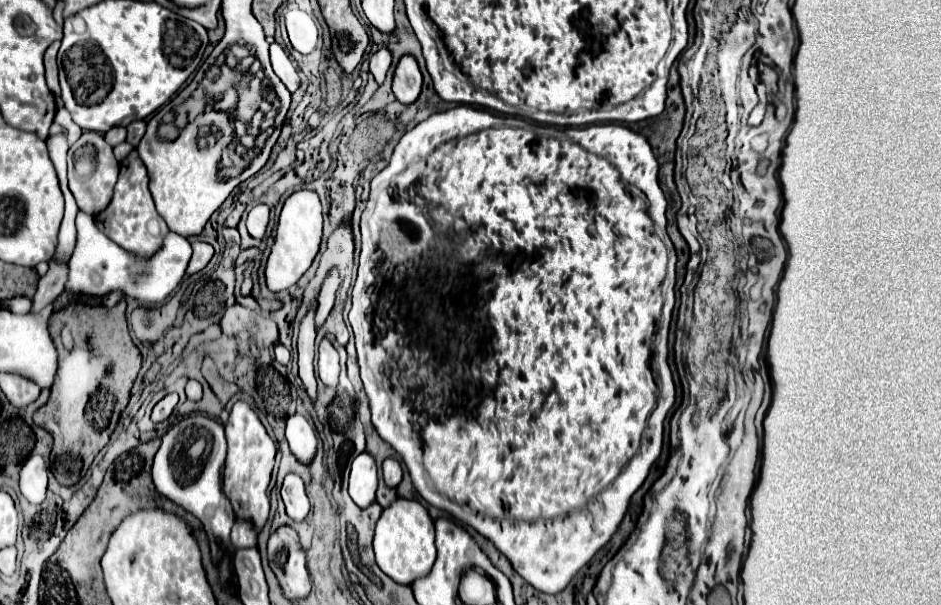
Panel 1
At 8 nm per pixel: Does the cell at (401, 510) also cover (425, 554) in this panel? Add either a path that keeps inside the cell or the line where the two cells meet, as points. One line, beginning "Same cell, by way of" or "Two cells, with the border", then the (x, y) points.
Same cell, by way of (417, 537), (420, 552)

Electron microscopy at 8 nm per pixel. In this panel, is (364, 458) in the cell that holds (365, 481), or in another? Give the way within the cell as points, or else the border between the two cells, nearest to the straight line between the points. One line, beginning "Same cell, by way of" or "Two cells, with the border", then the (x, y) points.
Same cell, by way of (364, 470)

